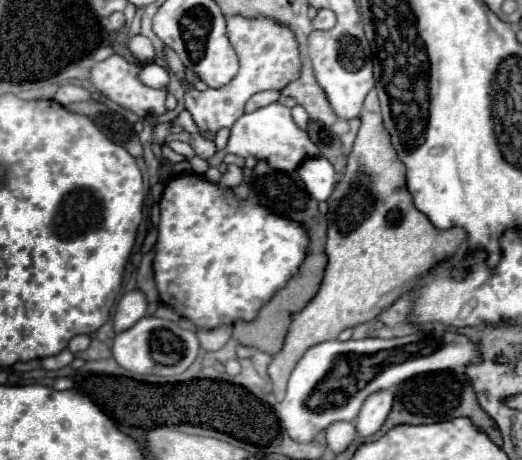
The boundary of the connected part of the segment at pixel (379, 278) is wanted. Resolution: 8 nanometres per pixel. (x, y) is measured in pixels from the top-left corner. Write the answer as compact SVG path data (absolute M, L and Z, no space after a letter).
M375 88L365 98L365 104L361 110L361 128L355 138L353 150L347 158L345 174L337 182L327 202L329 202L329 212L327 212L329 262L325 268L325 278L321 282L317 296L299 314L293 316L283 350L277 356L273 356L273 362L269 364L269 378L273 382L273 394L279 402L281 398L285 398L285 386L287 386L289 374L293 372L293 366L301 360L301 354L305 354L309 346L315 346L325 340L333 340L345 328L373 320L379 312L389 308L399 296L403 296L413 286L417 286L423 280L423 274L427 274L433 264L455 254L467 238L465 230L461 230L459 226L455 226L453 230L437 230L429 222L429 218L415 208L413 196L409 194L407 182L405 182L405 164L397 158L397 152L393 150L393 144L389 138L389 130L385 130Z

